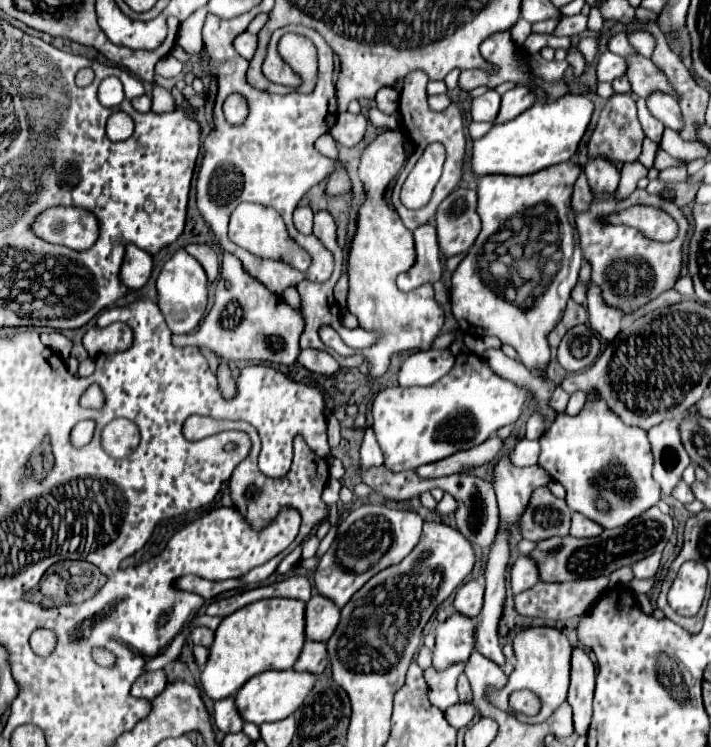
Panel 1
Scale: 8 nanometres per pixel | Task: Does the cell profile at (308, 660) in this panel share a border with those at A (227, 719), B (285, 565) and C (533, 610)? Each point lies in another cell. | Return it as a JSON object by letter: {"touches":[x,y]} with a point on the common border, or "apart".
{"A":"apart","B":"apart","C":"apart"}

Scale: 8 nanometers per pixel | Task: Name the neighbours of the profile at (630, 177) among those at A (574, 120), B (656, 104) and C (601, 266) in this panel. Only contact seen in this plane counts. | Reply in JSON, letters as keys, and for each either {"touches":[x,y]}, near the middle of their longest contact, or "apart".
{"A":"apart","B":"apart","C":{"touches":[625,197]}}

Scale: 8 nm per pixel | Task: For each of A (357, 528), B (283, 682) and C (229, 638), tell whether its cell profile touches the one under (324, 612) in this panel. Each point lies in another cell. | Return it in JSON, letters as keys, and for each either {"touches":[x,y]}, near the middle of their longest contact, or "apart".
{"A":{"touches":[329,599]},"B":"apart","C":{"touches":[304,621]}}

